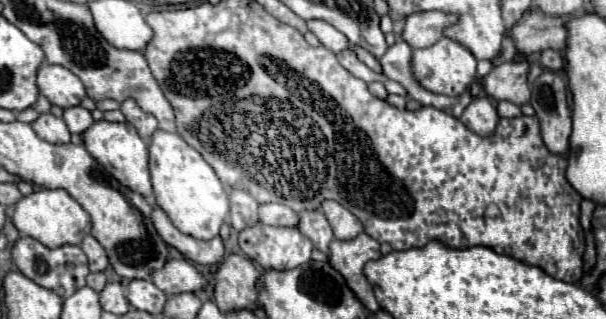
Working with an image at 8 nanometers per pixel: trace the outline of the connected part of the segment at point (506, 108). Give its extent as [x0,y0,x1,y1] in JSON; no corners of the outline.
[496,102,522,118]

